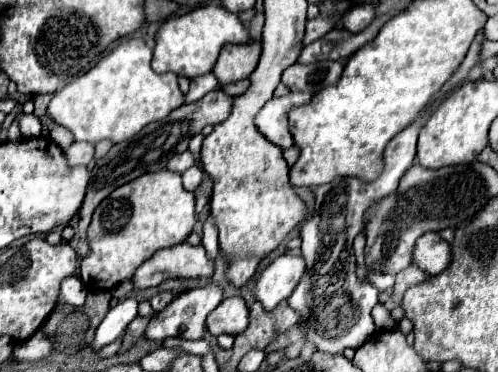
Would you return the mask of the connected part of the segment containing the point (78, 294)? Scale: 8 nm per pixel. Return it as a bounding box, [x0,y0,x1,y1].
[55,275,87,307]

